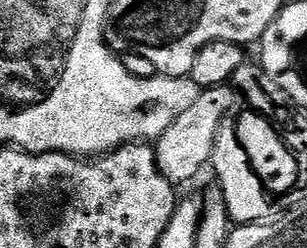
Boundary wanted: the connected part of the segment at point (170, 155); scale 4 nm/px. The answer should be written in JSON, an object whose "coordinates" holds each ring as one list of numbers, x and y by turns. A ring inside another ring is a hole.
{"coordinates":[[217,86,201,90,198,98,194,98,186,110,175,116,166,126,161,136,154,141,156,165,173,186,181,186,187,180,192,180,200,172,200,167,207,165,212,158,216,132,220,122,230,110,233,89,228,86]]}

